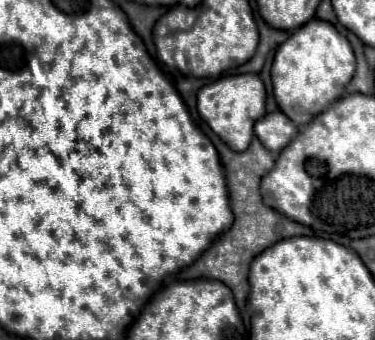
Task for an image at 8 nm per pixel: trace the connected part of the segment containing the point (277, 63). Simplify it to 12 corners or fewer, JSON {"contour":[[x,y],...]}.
{"contour":[[310,20],[278,50],[274,98],[308,124],[344,94],[350,42]]}

